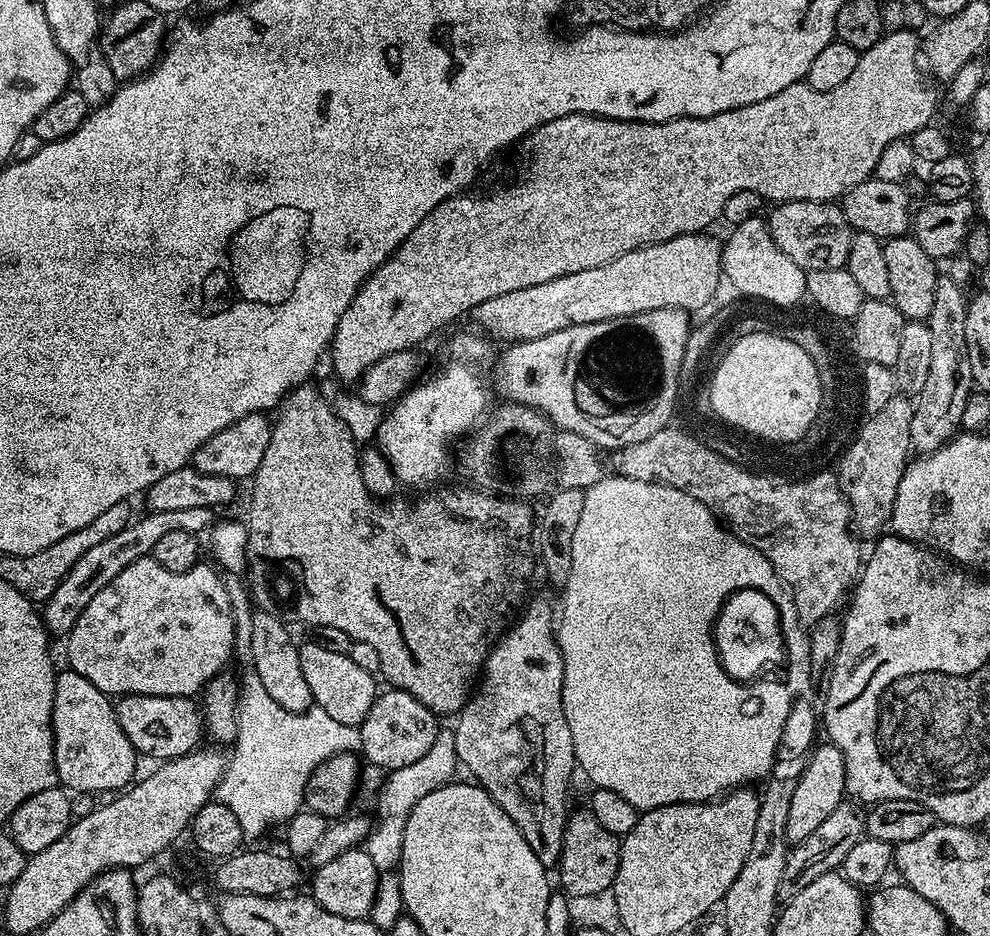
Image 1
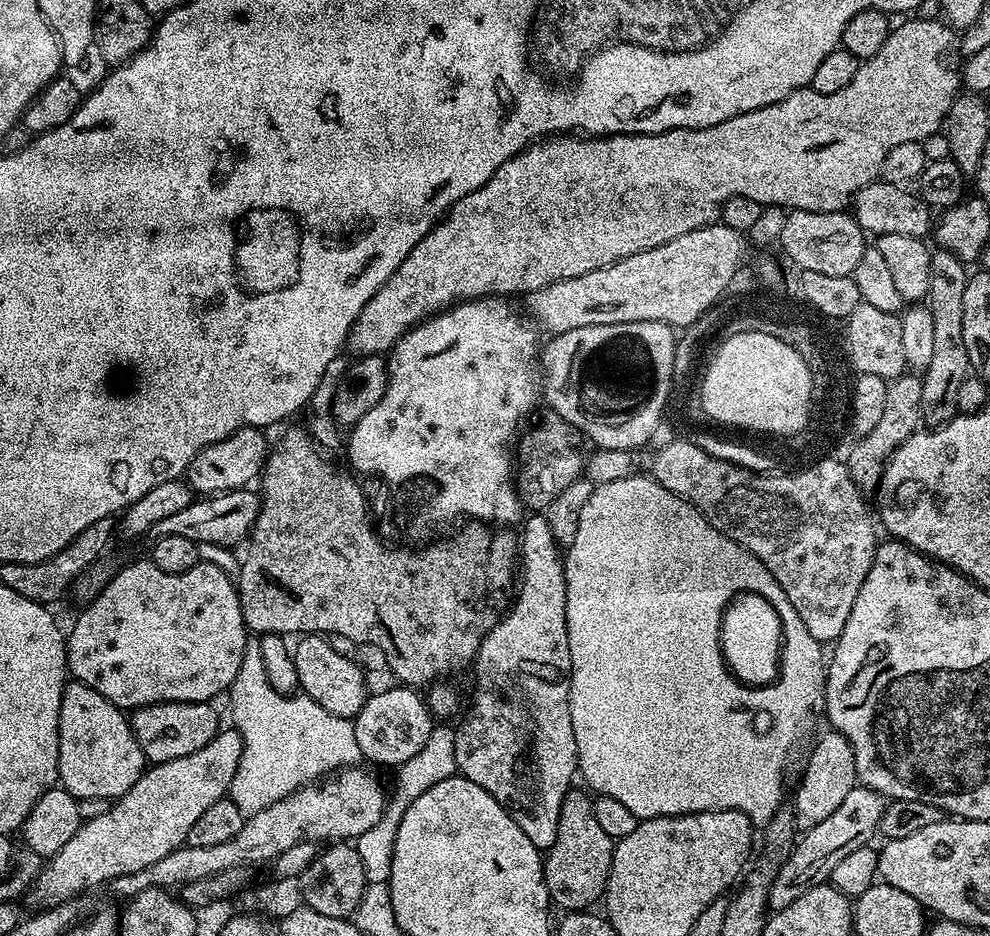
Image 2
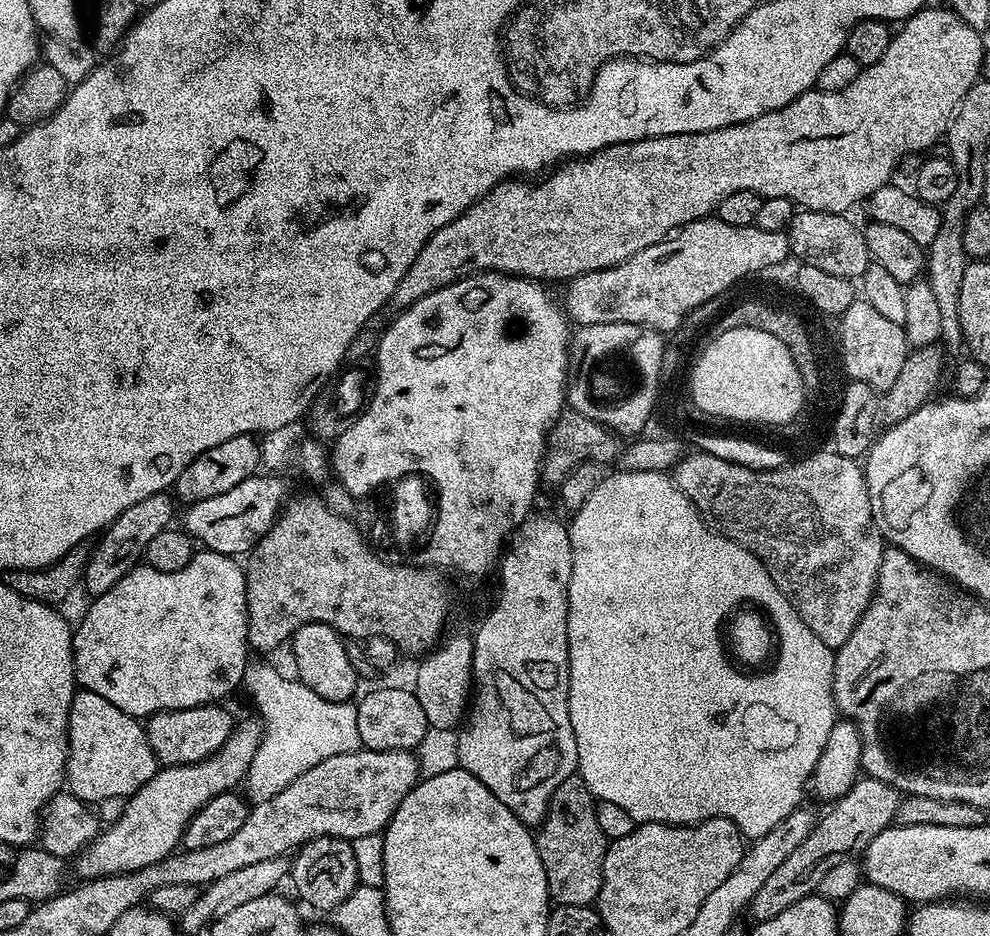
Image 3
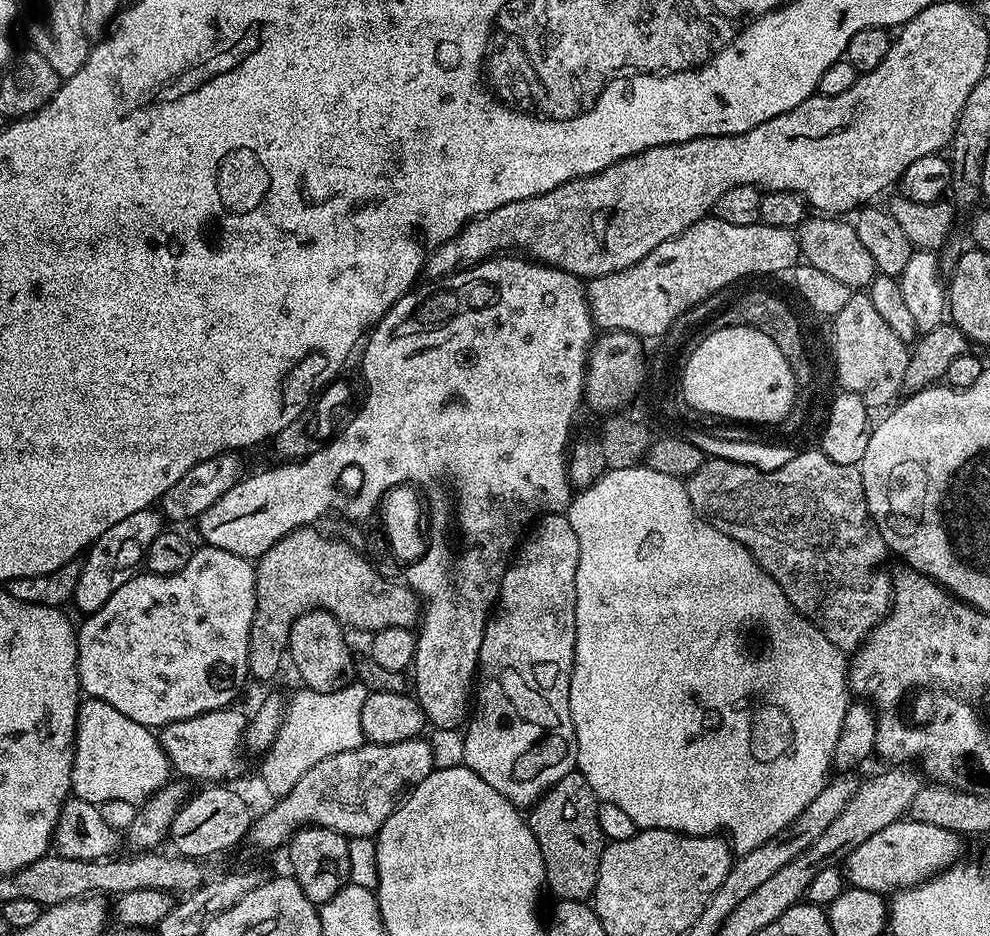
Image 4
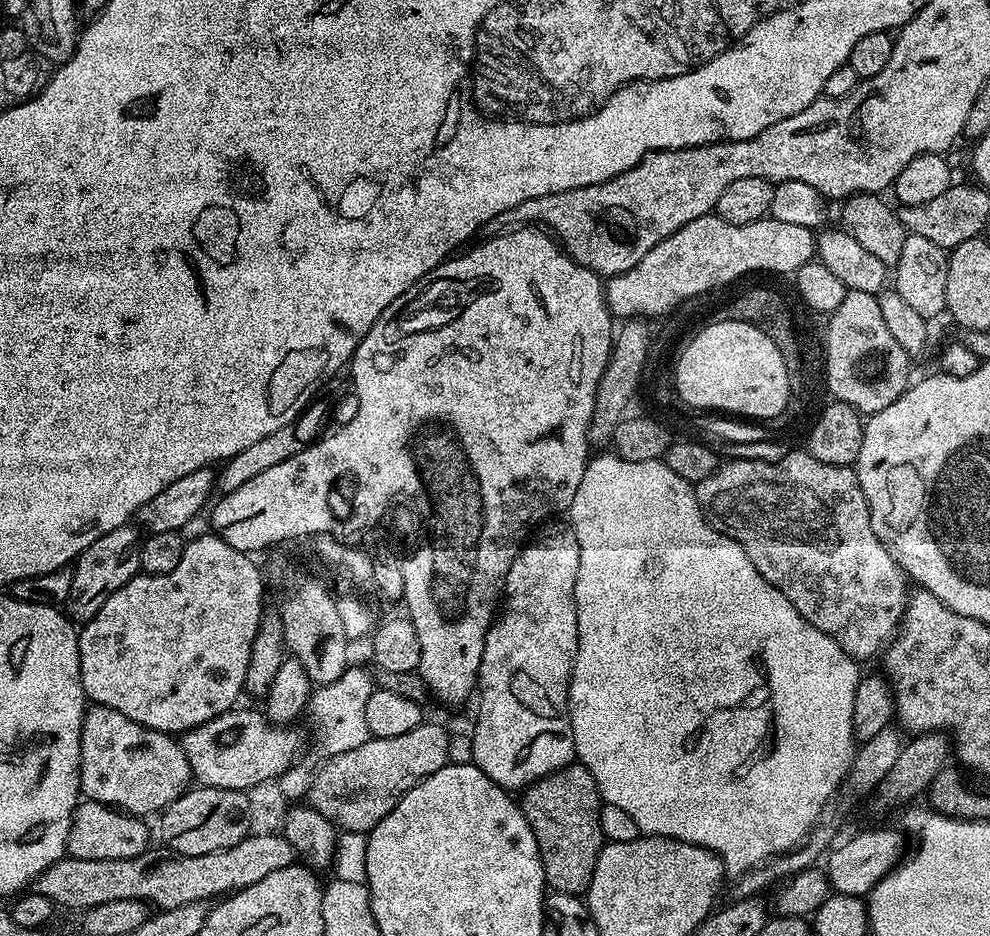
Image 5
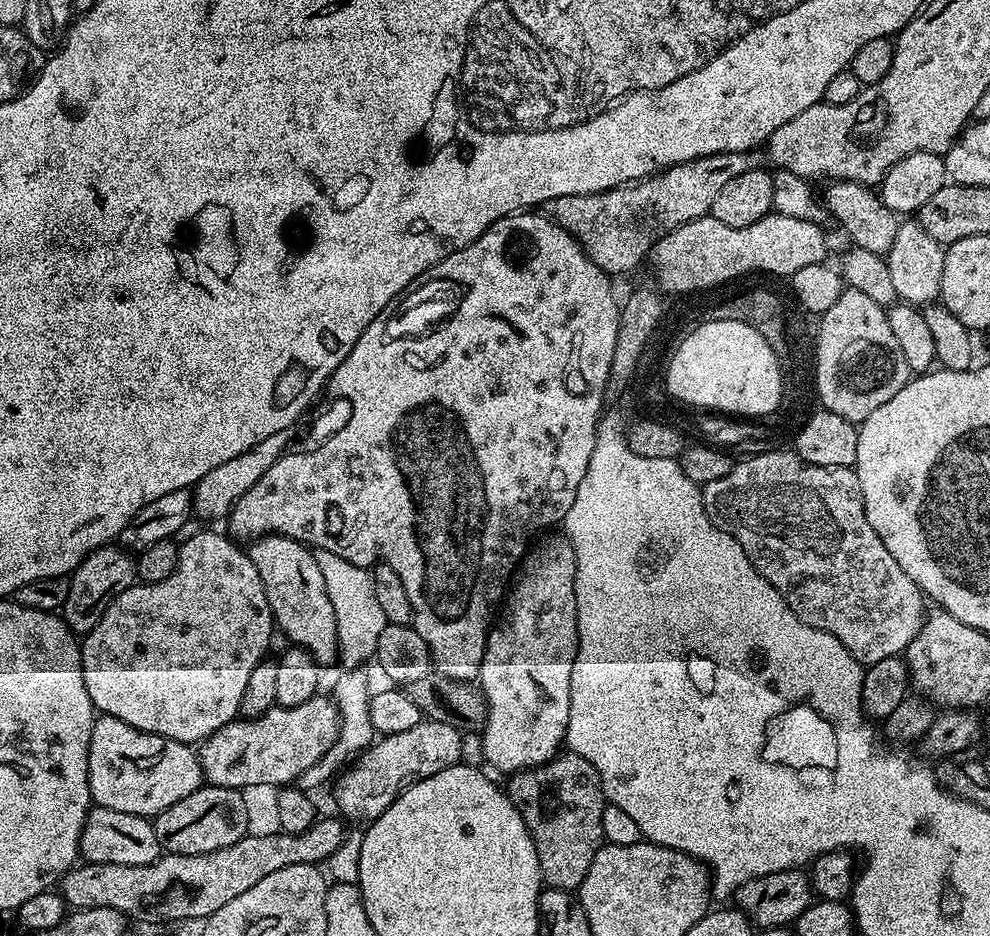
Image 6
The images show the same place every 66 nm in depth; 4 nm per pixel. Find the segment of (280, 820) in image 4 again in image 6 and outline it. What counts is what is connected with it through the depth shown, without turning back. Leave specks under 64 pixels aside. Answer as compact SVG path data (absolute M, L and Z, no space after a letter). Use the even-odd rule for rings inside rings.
M422 718L418 726L410 726L410 730L402 730L402 734L380 736L355 757L356 765L353 768L345 767L335 777L335 811L348 822L376 820L408 785L415 784L422 778L430 778L430 774L438 774L438 770L446 770L461 763L462 754L462 733L459 728L446 726L446 722Z

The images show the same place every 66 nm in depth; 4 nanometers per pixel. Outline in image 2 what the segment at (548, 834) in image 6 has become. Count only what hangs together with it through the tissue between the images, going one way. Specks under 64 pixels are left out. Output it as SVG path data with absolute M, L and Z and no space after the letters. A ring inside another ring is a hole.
M571 790L565 794L558 816L557 840L543 857L549 901L560 910L570 912L591 909L595 905L592 903L603 897L612 865L614 841L598 826L592 809L593 797L584 792Z

